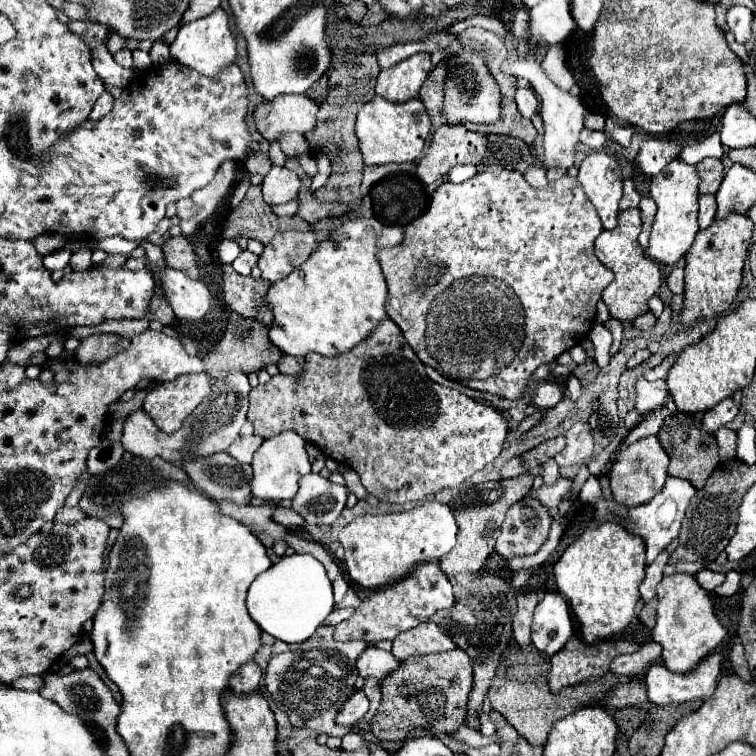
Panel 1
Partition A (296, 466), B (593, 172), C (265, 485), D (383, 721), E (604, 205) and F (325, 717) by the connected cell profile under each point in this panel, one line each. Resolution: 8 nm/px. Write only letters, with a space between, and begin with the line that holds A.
A C
B E
D
F

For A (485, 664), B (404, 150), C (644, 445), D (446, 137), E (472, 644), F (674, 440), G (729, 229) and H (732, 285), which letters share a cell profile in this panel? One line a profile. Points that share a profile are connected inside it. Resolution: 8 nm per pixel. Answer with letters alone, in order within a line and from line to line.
A E
B
C
D
F
G H

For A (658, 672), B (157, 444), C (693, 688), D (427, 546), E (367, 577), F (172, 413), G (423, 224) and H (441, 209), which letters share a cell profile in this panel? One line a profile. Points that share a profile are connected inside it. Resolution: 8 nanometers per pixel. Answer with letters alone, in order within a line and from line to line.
A C
B
D E
F
G H

